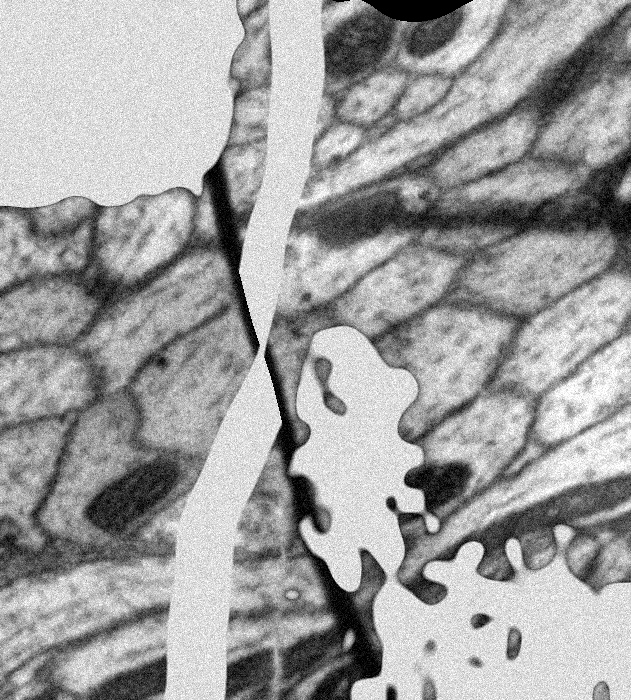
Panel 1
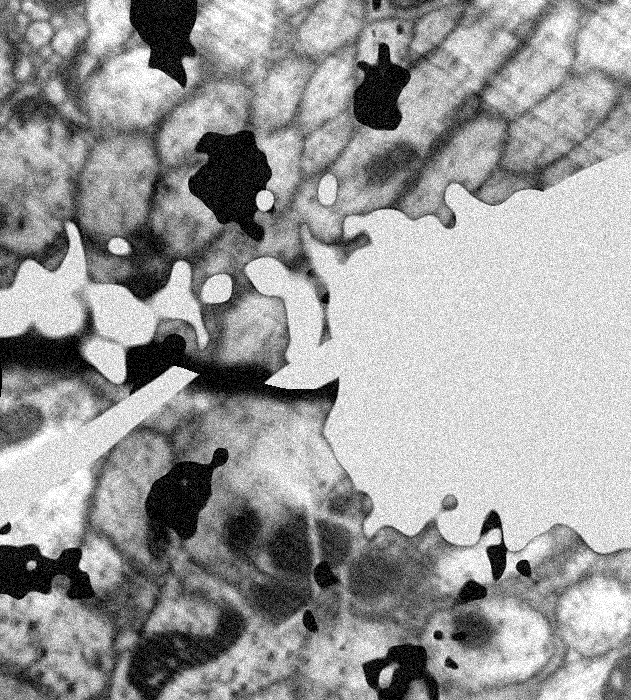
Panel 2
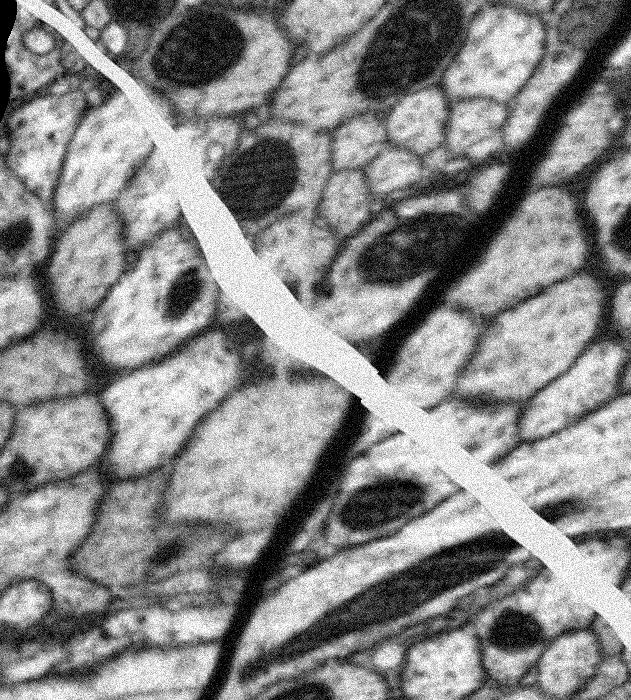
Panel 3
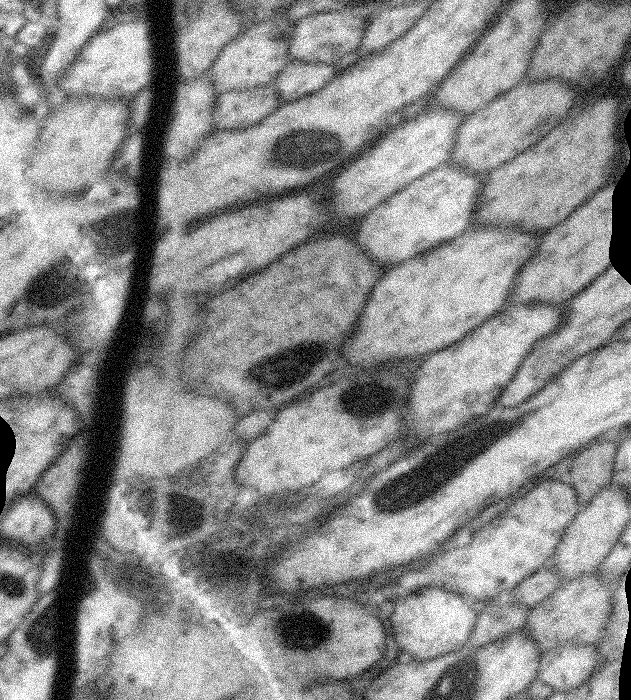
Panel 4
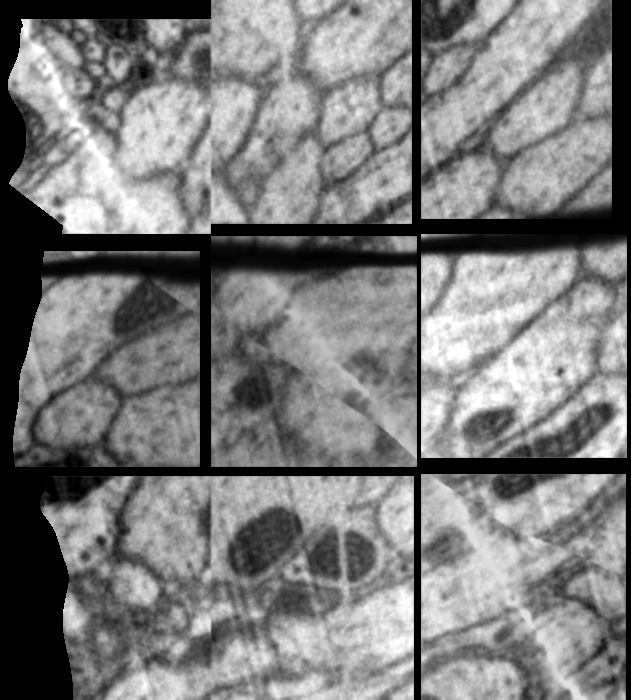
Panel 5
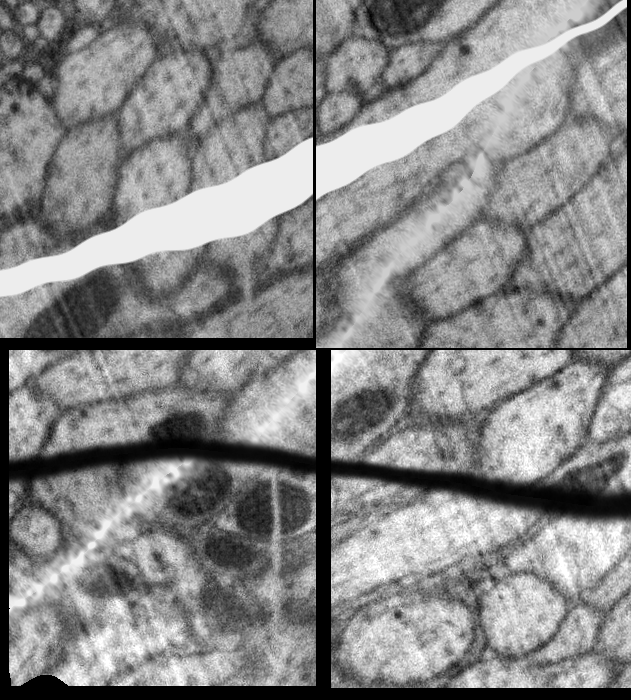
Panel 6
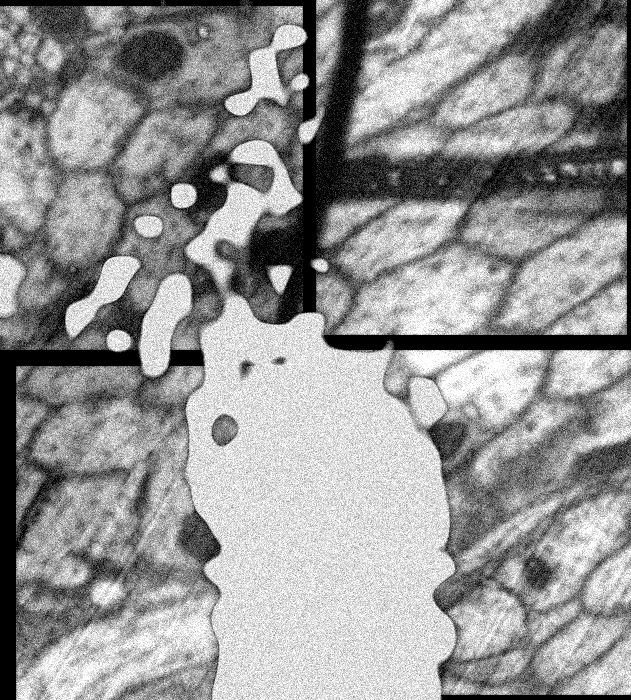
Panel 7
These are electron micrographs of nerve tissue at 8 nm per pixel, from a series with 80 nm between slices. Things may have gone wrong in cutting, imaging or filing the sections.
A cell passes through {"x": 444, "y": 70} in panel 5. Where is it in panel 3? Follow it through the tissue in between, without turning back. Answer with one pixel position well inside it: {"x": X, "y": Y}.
{"x": 474, "y": 120}

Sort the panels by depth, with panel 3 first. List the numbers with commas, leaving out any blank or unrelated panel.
3, 1, 7, 5, 6, 2, 4

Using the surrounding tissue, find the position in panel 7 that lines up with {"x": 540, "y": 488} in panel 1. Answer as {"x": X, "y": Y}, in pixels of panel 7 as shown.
{"x": 548, "y": 452}

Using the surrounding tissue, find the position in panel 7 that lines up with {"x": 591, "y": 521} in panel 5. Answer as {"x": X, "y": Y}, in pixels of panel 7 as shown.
{"x": 552, "y": 525}

